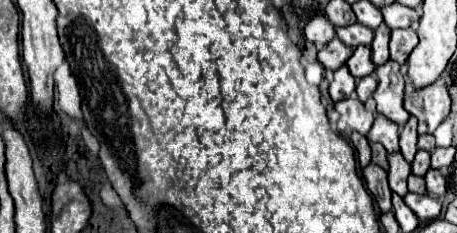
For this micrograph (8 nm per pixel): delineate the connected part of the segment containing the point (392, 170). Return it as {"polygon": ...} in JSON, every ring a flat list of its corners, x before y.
{"polygon":[[392,152,388,154,388,182,390,182,390,190,396,192,398,196,404,196,408,192,406,188,406,180,410,176,410,164,402,158,400,152]]}

